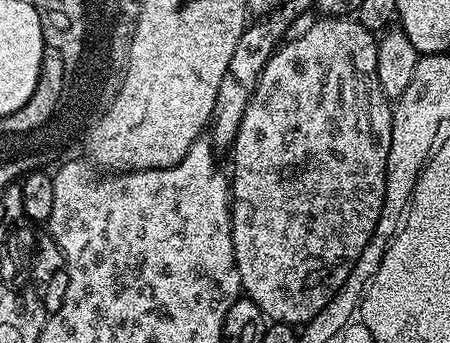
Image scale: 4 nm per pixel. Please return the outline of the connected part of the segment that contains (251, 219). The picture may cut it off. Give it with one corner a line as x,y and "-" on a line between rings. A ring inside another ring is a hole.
348,16
319,18
301,36
293,35
277,47
268,61
264,63
252,96
248,99
246,114
242,114
236,141
230,145
232,152
232,172
230,171
230,207
232,209
232,241
234,258
240,275
243,295
264,311
269,321
278,324
303,326
314,318
317,309
326,306
336,291
346,282
349,269
359,260
359,255
372,240
382,214
386,194
386,162
390,154
392,137
393,105
384,95
378,82
378,62
376,61
377,37
362,27
360,21

